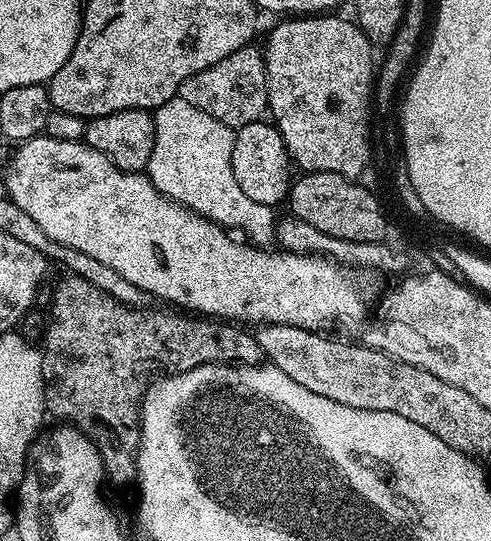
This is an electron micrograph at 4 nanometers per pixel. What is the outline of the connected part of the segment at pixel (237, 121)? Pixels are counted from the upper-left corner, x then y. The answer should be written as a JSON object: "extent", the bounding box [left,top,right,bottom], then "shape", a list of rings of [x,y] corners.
{"extent":[181,45,268,129],"shape":[[[255,45],[237,49],[237,53],[229,53],[225,61],[217,61],[217,65],[209,65],[209,69],[189,77],[187,87],[181,88],[187,91],[185,101],[189,101],[232,129],[260,122],[268,114],[267,70],[263,51],[255,48]]]}

